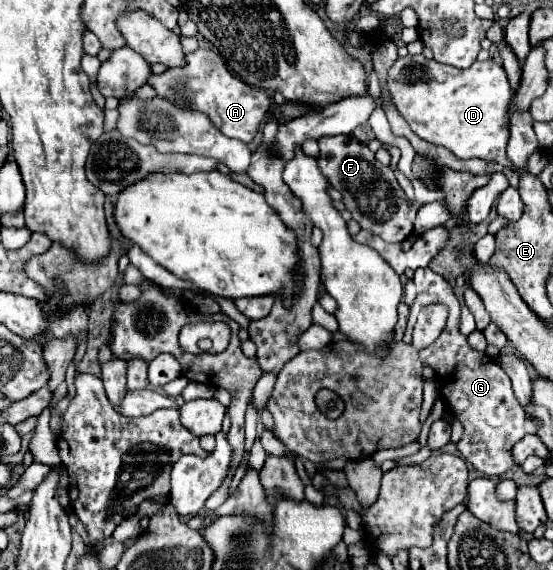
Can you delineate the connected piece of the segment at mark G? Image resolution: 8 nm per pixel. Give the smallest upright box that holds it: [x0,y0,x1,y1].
[403,268,525,476]

